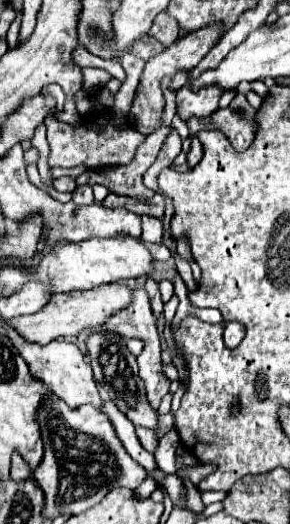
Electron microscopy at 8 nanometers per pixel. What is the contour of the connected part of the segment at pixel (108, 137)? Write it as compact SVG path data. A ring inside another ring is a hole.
M97 90L93 94L93 106L91 116L79 124L71 126L57 118L49 118L45 122L47 126L47 142L49 142L49 166L63 166L63 168L75 168L75 166L87 166L87 168L99 168L99 166L125 166L135 158L135 150L139 148L139 142L143 142L143 134L137 134L137 130L131 130L129 122L121 122L101 100L101 92ZM99 122L103 124L103 130L97 130Z

